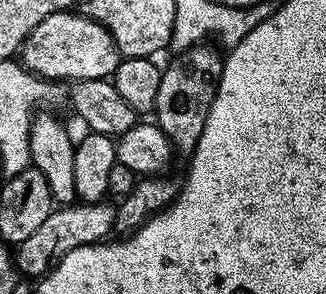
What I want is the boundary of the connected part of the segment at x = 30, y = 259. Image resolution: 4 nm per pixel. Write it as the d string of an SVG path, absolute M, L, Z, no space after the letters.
M107 200L79 202L52 209L49 220L44 220L41 228L37 228L37 232L33 232L33 236L29 236L29 240L18 243L18 269L22 273L24 270L27 274L35 274L34 276L49 274L52 266L62 260L66 254L73 252L73 248L81 248L94 242L104 241L115 228L115 206L109 203L110 201Z

